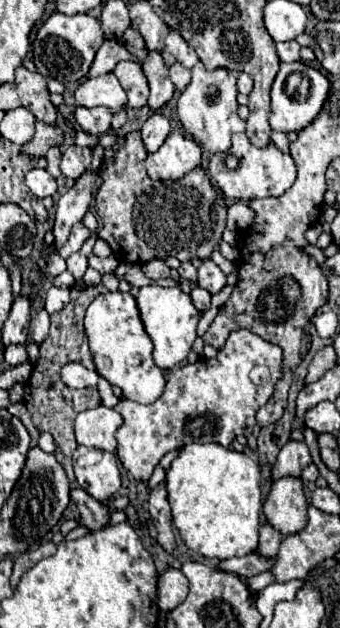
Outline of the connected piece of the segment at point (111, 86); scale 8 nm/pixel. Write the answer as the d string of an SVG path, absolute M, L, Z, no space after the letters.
M113 72L89 78L75 90L75 104L79 106L105 106L111 114L127 106L127 94Z

